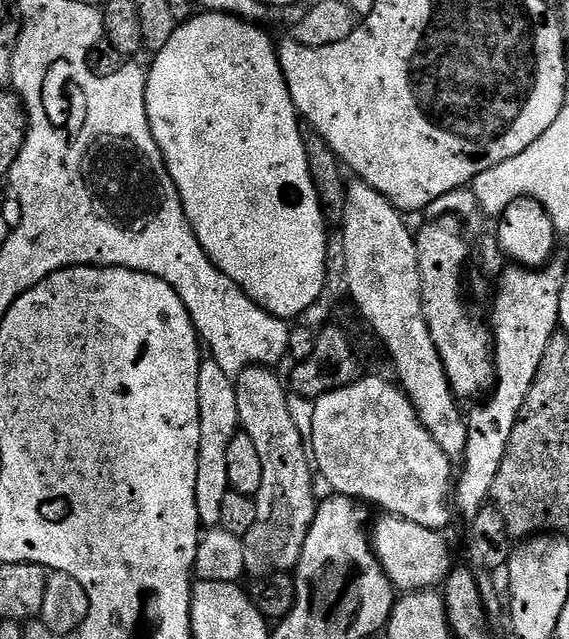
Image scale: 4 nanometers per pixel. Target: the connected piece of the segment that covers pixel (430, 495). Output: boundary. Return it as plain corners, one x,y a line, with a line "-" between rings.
371,375
360,377
347,387
338,387
336,391
330,391
321,396
320,399
314,400
315,408
313,409
313,460
314,466
323,474
323,479
332,488
330,489
336,495
347,495
356,501
362,501
364,504
372,503
375,507
380,507
380,512
388,515
395,515
398,519
405,521
413,521
413,525
425,525
425,529
430,531
442,532
443,526
451,519
451,511
453,515
453,471
451,475
451,467
453,460
441,449
441,445
437,445
437,441
433,441
431,434
425,429
425,425
419,420
419,415
415,412
415,407
407,400
407,394
403,388
394,382
386,383
383,379

